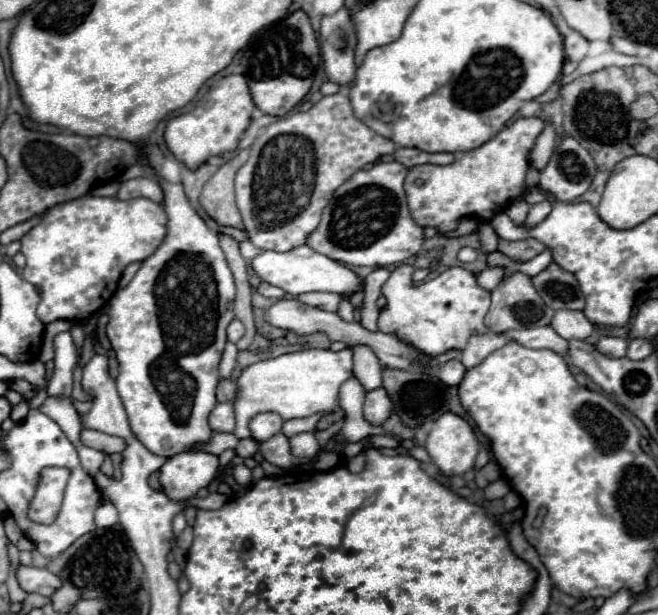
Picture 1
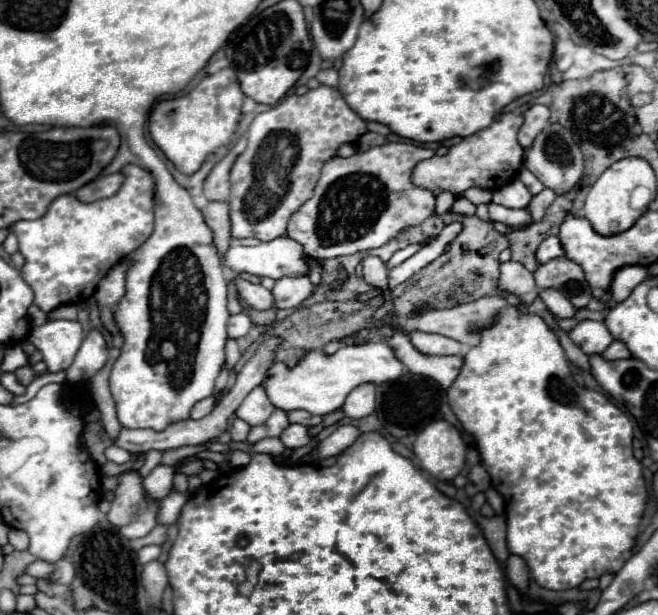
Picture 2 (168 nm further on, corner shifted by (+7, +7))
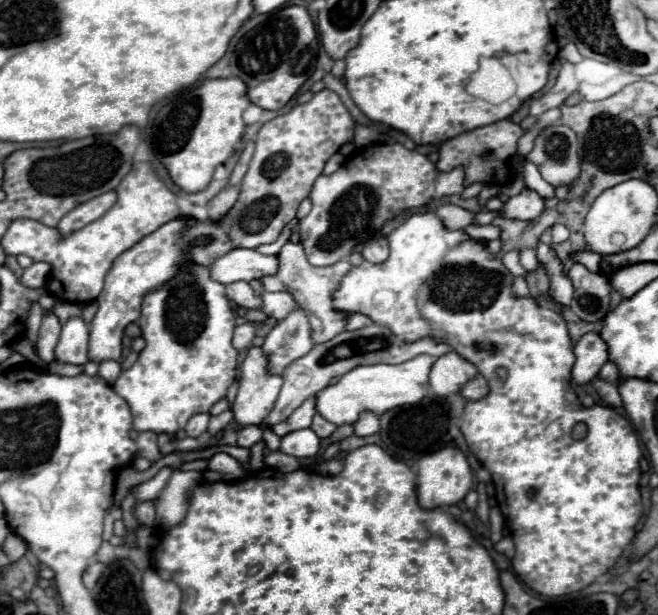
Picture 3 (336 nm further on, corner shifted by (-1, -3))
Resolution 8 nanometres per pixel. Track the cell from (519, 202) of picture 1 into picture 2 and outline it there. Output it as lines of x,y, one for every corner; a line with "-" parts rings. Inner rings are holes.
512,179
502,189
494,191
492,203
498,203
498,205
504,205
510,209
524,209
530,203
530,199
532,199
532,195
524,187
524,183
520,179

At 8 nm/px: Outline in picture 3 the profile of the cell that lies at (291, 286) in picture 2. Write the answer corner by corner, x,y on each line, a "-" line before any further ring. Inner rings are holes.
268,291
262,293
262,311
264,311
268,317
280,321
280,319
284,319
292,309
296,309
296,301
292,299
292,295
288,295
288,293
284,293
284,291
282,291
282,293
268,293

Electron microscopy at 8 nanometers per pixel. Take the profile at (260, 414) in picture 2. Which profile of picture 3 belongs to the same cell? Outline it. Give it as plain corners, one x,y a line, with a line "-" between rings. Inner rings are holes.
250,347
240,363
238,381
240,387
232,405
234,421
240,425
260,425
278,399
282,375
270,373
262,347

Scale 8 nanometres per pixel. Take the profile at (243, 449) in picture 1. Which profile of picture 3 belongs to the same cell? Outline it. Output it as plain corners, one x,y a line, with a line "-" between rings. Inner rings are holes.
250,425
250,427
244,427
238,431
238,445
240,447
252,447
260,439
262,439
262,429
256,425

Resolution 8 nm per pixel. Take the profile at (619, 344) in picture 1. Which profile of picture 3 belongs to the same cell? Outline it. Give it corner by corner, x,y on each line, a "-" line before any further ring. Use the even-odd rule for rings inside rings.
586,333
574,345
574,355
576,363
572,369
572,381
576,385
586,385
598,375
600,367
608,361
608,347
598,333

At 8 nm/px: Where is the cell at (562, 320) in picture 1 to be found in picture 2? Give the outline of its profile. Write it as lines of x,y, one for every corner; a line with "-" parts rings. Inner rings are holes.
546,289
546,291
542,291
540,293
540,299
546,303
546,307
548,307
548,311
554,315
554,317
558,317
558,319
570,319
570,317
574,317
576,315
576,307
560,293
560,291
556,291
556,289

